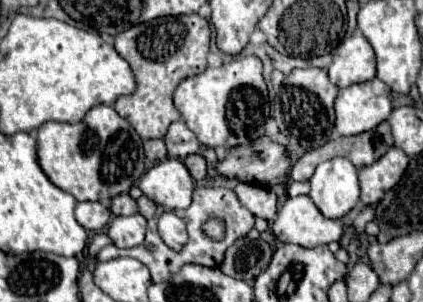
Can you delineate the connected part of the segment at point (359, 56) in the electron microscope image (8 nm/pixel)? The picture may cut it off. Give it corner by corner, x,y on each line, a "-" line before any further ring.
361,34
343,40
333,54
329,66
329,80
337,88
347,88
357,82
375,78
375,52

